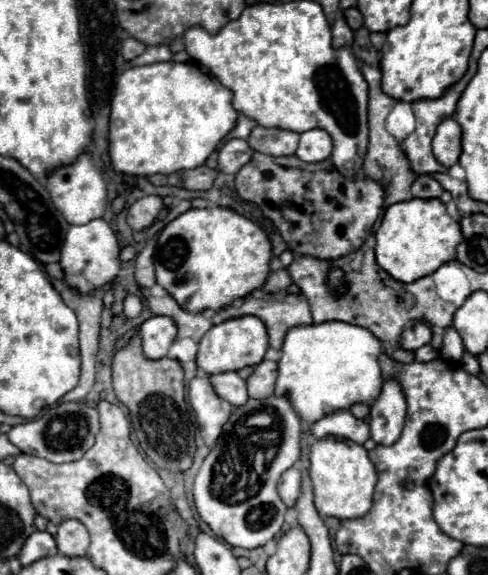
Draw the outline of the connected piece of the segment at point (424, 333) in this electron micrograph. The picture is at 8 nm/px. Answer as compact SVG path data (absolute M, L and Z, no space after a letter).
M416 323L414 327L408 327L408 329L402 333L400 347L406 349L406 351L416 351L416 349L420 349L422 345L430 343L430 337L432 337L432 329L430 329L426 323Z

